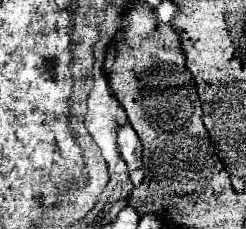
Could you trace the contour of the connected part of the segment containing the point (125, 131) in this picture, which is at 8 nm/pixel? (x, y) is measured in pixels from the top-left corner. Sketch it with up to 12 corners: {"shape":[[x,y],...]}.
{"shape":[[132,126],[118,130],[118,152],[134,186],[144,180],[142,142]]}

